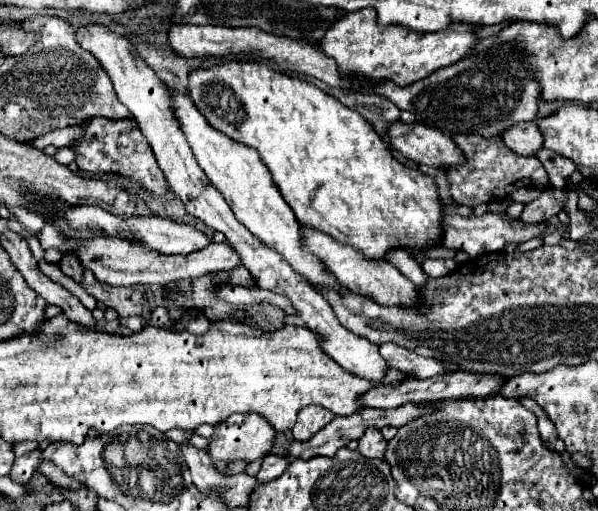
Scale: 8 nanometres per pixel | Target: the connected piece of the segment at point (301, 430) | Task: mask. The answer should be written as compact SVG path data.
M308 405L298 413L298 421L292 429L292 435L296 441L306 441L318 433L318 429L326 427L336 415L330 413L330 409L322 409L320 405Z

